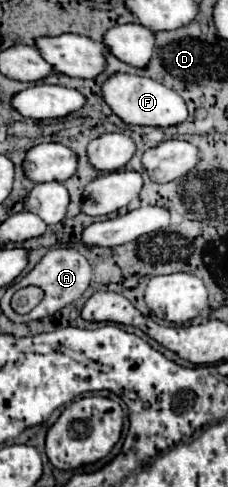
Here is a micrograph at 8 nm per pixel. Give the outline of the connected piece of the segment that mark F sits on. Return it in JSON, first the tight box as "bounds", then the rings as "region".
{"bounds":[101,72,187,126],"region":[[[115,72],[101,84],[103,102],[129,126],[173,126],[187,118],[187,106],[183,98],[171,88],[143,76]]]}

